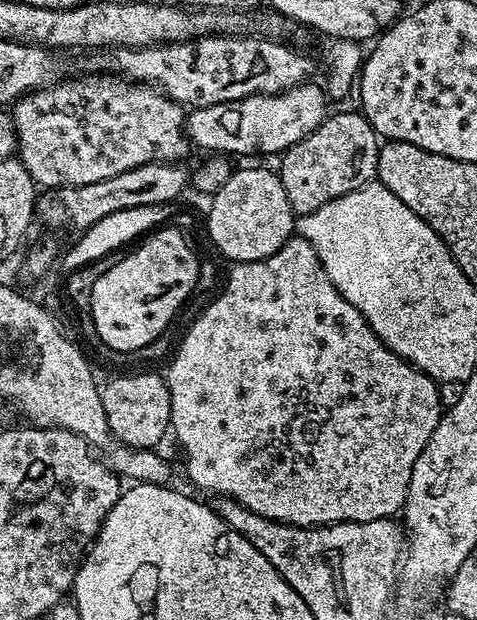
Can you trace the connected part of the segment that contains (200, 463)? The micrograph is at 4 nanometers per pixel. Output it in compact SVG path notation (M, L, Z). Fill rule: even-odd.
M292 235L290 240L281 246L281 250L277 250L269 258L264 260L245 260L234 265L235 268L227 276L227 285L223 288L223 293L196 318L191 324L191 329L183 336L183 341L179 344L179 349L175 352L175 357L171 360L171 365L165 371L165 379L167 381L167 389L169 390L169 406L171 407L171 426L170 431L175 432L175 440L179 443L179 448L183 451L183 464L187 467L187 476L200 488L203 492L219 492L220 497L235 500L241 506L245 506L249 510L253 510L253 514L261 514L270 520L276 520L278 524L292 524L293 526L301 526L302 528L321 528L329 524L340 524L341 522L353 522L360 524L361 522L373 522L374 520L390 520L398 517L402 513L404 504L407 503L407 495L409 494L409 482L413 474L413 466L417 462L417 458L421 454L421 450L425 450L425 442L429 442L429 438L433 434L433 430L437 426L441 415L441 407L439 408L439 391L440 385L428 378L421 370L417 370L408 362L403 360L393 350L389 350L381 342L381 338L377 338L377 334L369 326L369 322L365 322L365 318L358 310L349 302L345 302L342 294L335 289L333 282L329 282L329 274L325 274L325 270L321 266L321 258L317 258L317 254L313 250L313 246L309 246L309 242L305 242L302 236Z

